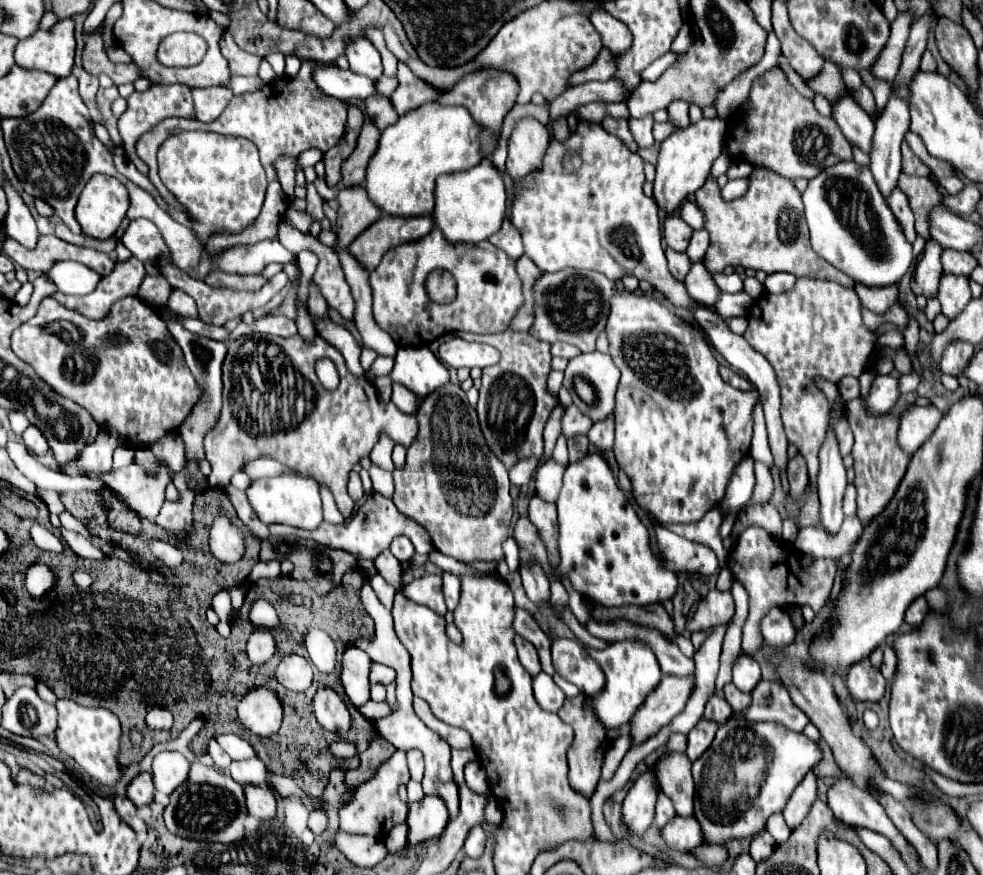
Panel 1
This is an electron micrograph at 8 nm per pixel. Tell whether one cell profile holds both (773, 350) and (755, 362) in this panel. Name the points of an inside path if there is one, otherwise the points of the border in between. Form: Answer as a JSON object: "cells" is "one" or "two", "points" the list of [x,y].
{"cells":"two","points":[[743,336],[745,341],[755,351],[761,353],[773,366],[780,387],[780,414],[784,425],[784,432],[787,436]]}

